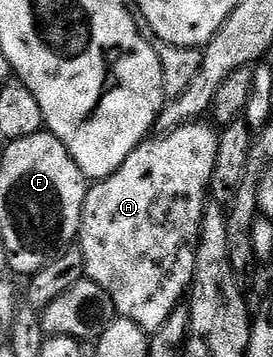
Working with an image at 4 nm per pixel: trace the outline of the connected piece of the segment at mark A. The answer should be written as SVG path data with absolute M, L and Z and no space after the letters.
M187 123L171 133L151 136L135 147L132 155L110 177L93 182L87 188L77 244L82 251L82 268L92 283L104 287L118 317L127 317L147 335L158 333L173 311L183 304L193 283L198 237L208 194L219 134L215 126Z

